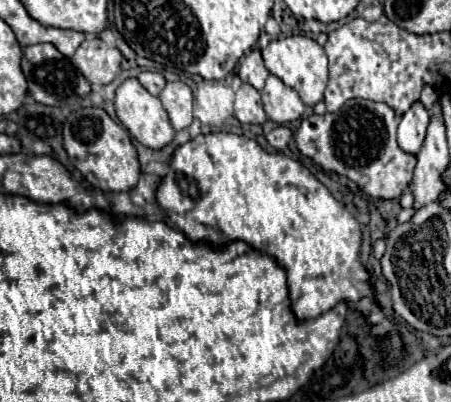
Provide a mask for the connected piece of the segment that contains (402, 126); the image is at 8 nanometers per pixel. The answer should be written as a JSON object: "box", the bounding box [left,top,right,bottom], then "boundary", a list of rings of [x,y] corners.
{"box":[397,102,429,154],"boundary":[[[413,102],[413,106],[401,116],[401,122],[397,128],[397,142],[405,152],[409,154],[419,152],[425,140],[427,122],[429,122],[429,112],[421,102]]]}

